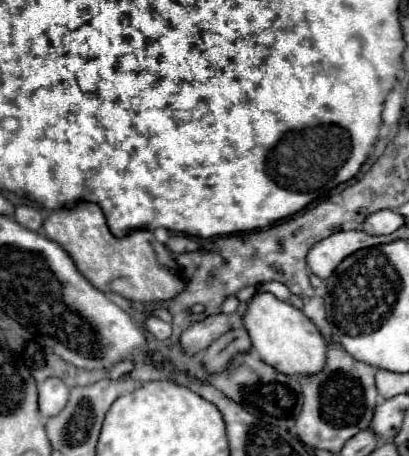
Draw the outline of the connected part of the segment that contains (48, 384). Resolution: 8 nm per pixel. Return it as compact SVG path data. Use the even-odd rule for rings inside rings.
M48 378L40 384L38 396L40 396L40 412L44 418L56 416L68 402L70 388L60 378Z

